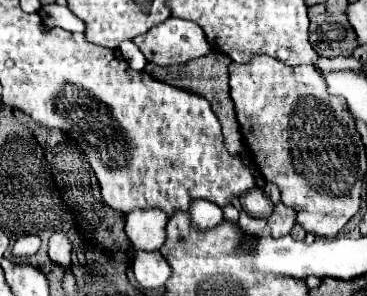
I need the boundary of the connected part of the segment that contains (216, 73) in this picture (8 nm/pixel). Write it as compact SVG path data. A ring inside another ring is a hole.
M210 52L204 58L192 60L188 64L180 64L180 66L168 66L168 68L160 68L156 64L146 64L146 72L150 72L152 78L166 82L174 88L180 90L188 90L194 94L200 94L202 98L206 98L214 110L214 114L218 116L220 124L222 124L222 134L224 134L224 144L228 148L230 154L238 154L242 148L242 136L240 136L240 126L238 126L238 118L234 112L234 102L230 98L230 86L228 86L228 64L232 60L228 56L222 56L220 52Z

